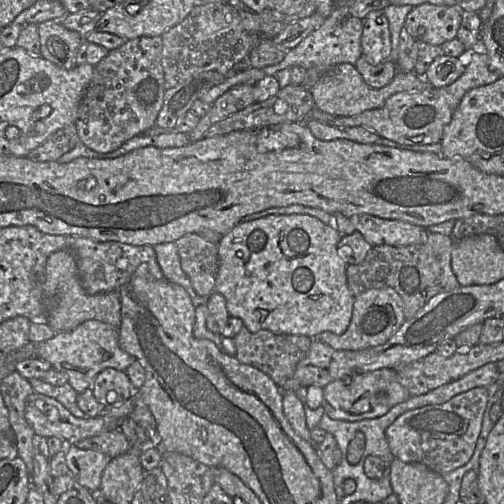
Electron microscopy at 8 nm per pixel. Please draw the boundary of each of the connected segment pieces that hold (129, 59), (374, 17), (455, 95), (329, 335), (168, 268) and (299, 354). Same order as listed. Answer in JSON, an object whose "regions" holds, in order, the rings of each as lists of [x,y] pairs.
{"regions":[[[[142,36],[126,40],[94,66],[92,80],[81,100],[75,122],[79,139],[85,146],[99,153],[109,153],[129,139],[154,128],[166,92],[161,59],[161,36]]],[[[383,11],[369,12],[362,20],[362,25],[362,57],[373,65],[391,60],[391,34],[388,19]]],[[[465,49],[459,60],[466,68],[464,73],[452,84],[423,91],[398,92],[389,97],[381,108],[366,110],[354,116],[334,117],[331,125],[361,126],[377,133],[382,138],[402,145],[441,142],[444,127],[451,120],[452,114],[463,96],[469,90],[491,84],[501,76],[489,69],[489,58],[486,53]]],[[[368,289],[355,297],[351,321],[343,334],[324,331],[317,339],[334,350],[364,350],[383,345],[399,330],[405,320],[403,300],[394,289]]],[[[167,242],[156,244],[153,248],[164,277],[170,282],[182,286],[188,292],[194,307],[205,304],[207,297],[200,296],[194,291],[189,278],[182,270],[176,243]]],[[[244,325],[233,337],[235,357],[243,364],[252,366],[269,376],[281,390],[299,391],[293,375],[297,364],[308,353],[312,339],[303,335],[276,334],[269,330],[250,332]]]]}

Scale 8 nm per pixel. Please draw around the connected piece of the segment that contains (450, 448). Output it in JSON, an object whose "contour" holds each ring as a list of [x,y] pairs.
{"contour":[[[476,387],[445,403],[406,411],[386,430],[392,454],[405,463],[422,463],[441,475],[465,465],[475,450],[490,395],[490,389]]]}

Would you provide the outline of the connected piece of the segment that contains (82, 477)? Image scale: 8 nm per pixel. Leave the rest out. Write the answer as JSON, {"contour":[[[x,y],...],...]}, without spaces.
{"contour":[[[66,445],[66,460],[75,481],[89,491],[100,489],[102,475],[111,458],[101,452]]]}

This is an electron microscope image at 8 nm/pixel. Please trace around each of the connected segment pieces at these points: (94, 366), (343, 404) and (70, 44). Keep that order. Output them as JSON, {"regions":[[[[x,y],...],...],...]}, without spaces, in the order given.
{"regions":[[[[87,320],[79,324],[72,330],[57,332],[52,338],[43,342],[31,342],[20,350],[32,350],[32,358],[39,358],[48,361],[52,368],[63,372],[68,377],[68,383],[77,391],[81,393],[88,388],[92,388],[92,384],[97,375],[108,368],[125,371],[136,359],[130,354],[126,353],[119,346],[119,330],[113,326],[98,321]]],[[[381,368],[353,376],[351,379],[335,380],[322,388],[324,413],[333,420],[349,422],[374,419],[385,415],[396,404],[411,396],[398,382],[396,370]]],[[[51,19],[38,24],[38,35],[43,58],[66,70],[77,66],[76,55],[82,44],[79,33]]]]}

